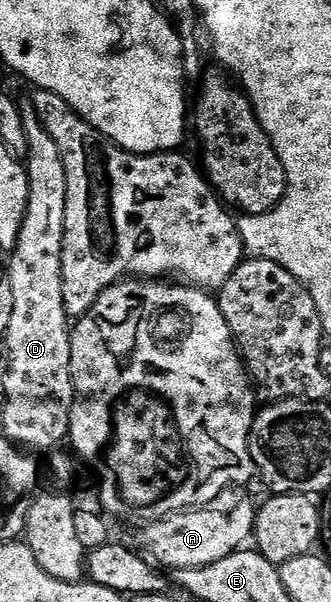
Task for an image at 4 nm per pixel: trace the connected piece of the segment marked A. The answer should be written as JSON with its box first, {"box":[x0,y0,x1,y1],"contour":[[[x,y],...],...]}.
{"box":[141,491,256,570],"contour":[[[226,491],[210,507],[169,515],[148,523],[141,534],[141,542],[152,559],[164,569],[186,570],[206,567],[242,549],[252,537],[256,518],[256,503],[243,496],[242,491]]]}

